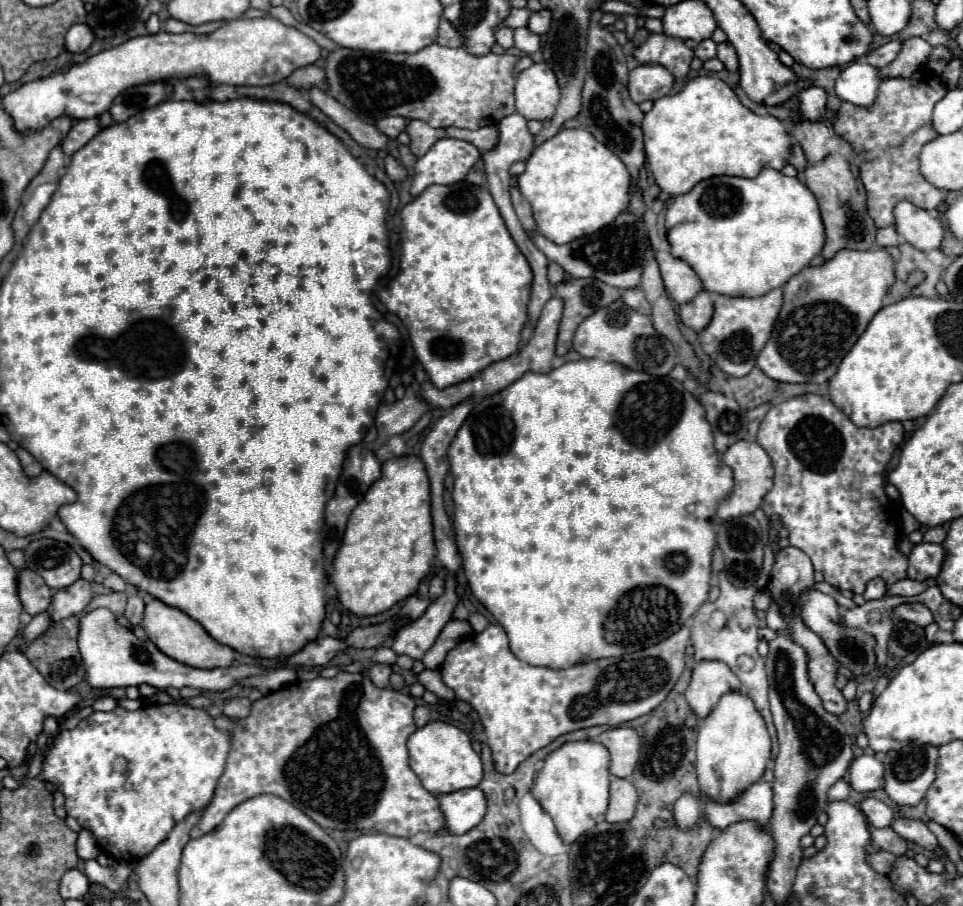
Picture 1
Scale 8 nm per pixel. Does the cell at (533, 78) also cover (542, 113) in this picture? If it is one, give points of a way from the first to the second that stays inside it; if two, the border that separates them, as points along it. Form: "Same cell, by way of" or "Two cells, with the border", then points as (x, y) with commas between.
Same cell, by way of (545, 82)

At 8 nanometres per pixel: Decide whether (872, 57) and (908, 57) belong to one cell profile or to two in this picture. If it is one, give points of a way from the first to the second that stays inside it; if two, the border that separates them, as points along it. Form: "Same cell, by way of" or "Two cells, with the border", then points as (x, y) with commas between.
Two cells, with the border (879, 70), (882, 67), (888, 65), (888, 63), (894, 61), (894, 59), (898, 56), (900, 49), (902, 48), (902, 42)

